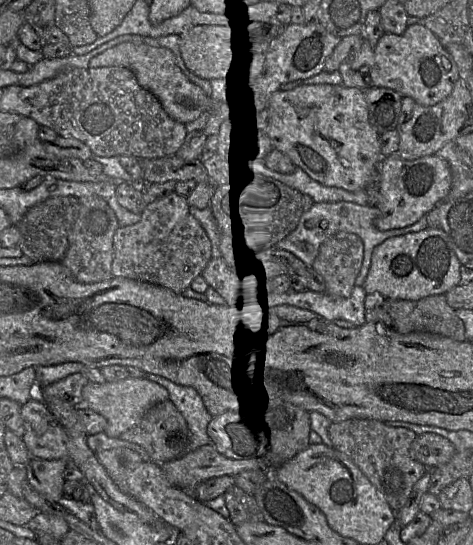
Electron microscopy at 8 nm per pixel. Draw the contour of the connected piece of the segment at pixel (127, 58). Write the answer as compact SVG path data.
M124 42L94 56L87 68L118 66L130 70L141 88L151 93L159 102L165 114L172 120L187 123L197 119L202 113L220 114L221 105L206 96L202 89L190 82L174 61L172 52L148 45Z

